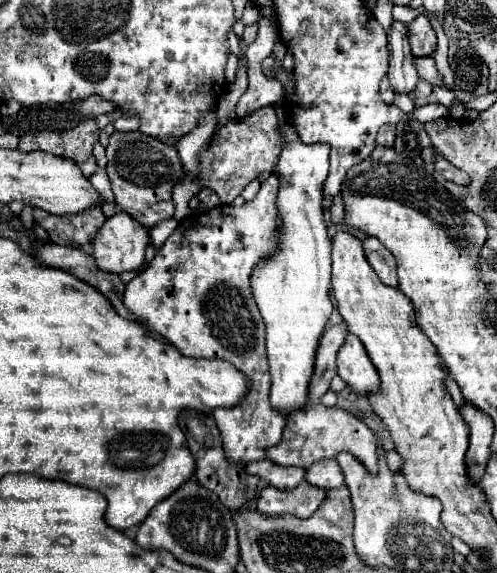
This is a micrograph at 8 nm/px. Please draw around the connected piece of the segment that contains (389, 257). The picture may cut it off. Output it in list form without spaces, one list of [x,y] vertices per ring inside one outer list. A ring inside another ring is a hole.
[[[368,236],[364,240],[364,254],[366,254],[370,266],[374,268],[374,272],[378,274],[378,278],[386,286],[398,286],[396,258],[394,258],[394,254],[390,254],[390,250],[386,250],[386,246],[382,246],[382,242],[378,242],[378,238]]]

